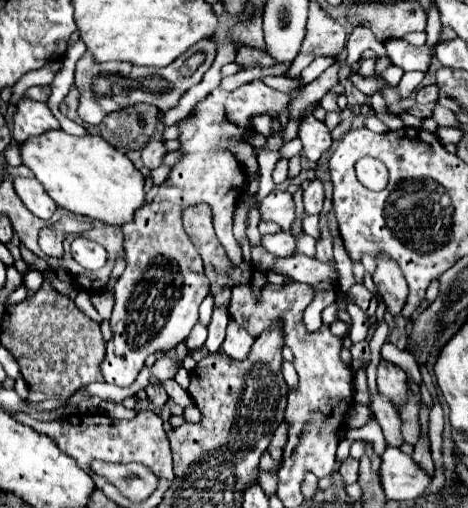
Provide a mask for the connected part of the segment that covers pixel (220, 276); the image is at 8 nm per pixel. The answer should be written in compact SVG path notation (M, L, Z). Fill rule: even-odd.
M193 205L189 207L185 213L183 213L183 227L185 227L185 233L189 235L189 239L193 241L195 249L199 251L199 255L203 257L203 263L205 263L205 273L207 277L211 279L211 293L213 293L213 299L215 299L215 305L227 305L229 299L231 299L231 287L233 285L243 285L243 283L249 283L251 281L251 273L253 269L247 265L247 279L243 279L243 265L239 267L233 267L231 261L227 259L219 239L215 237L215 231L213 231L213 225L211 225L211 215L209 215L209 207L207 205Z

